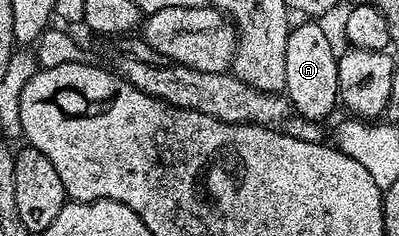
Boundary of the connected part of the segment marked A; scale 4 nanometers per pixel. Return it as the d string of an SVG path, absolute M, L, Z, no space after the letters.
M300 21L291 28L286 41L286 85L284 91L291 110L302 120L319 121L338 107L338 51L332 48L332 39L316 21Z

